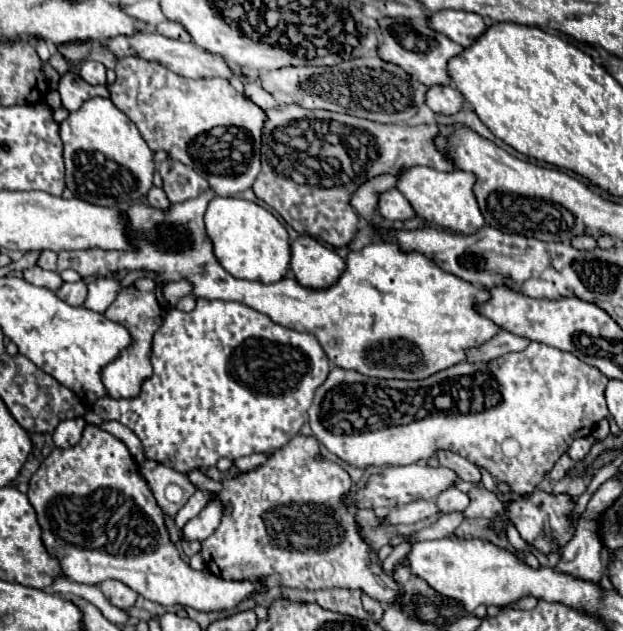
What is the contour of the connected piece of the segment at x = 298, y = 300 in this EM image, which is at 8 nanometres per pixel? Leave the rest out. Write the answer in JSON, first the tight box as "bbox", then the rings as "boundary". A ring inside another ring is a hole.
{"bbox":[57,189,501,379],"boundary":[[[207,189],[203,195],[175,203],[167,211],[159,211],[145,203],[135,203],[127,207],[123,217],[127,219],[127,237],[131,239],[129,251],[59,251],[57,271],[73,269],[83,277],[109,277],[121,271],[149,271],[157,275],[157,283],[165,285],[171,281],[187,279],[193,287],[197,299],[225,299],[249,305],[251,309],[271,317],[273,323],[281,327],[311,333],[321,343],[329,361],[343,369],[353,369],[369,377],[377,379],[425,379],[437,371],[443,371],[451,365],[457,365],[465,359],[465,351],[471,347],[479,347],[485,341],[493,339],[495,333],[501,329],[487,317],[481,317],[475,311],[477,303],[489,299],[489,291],[483,287],[475,287],[451,273],[439,269],[431,259],[421,253],[403,253],[397,243],[371,243],[359,251],[349,251],[345,257],[345,271],[343,275],[327,289],[311,289],[303,287],[293,275],[279,279],[277,283],[255,283],[255,281],[241,281],[229,275],[221,263],[215,259],[213,243],[205,233],[203,213],[207,209],[213,191]]]}

